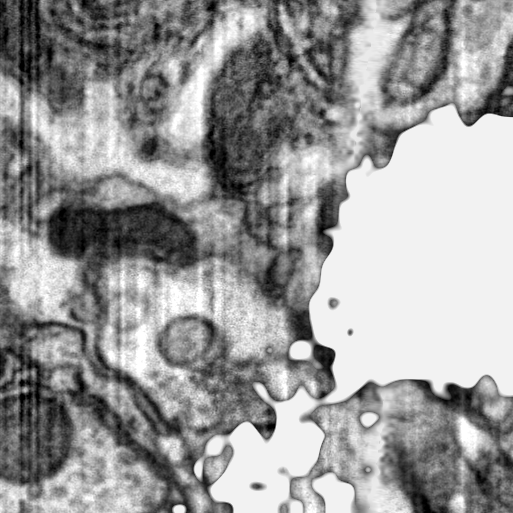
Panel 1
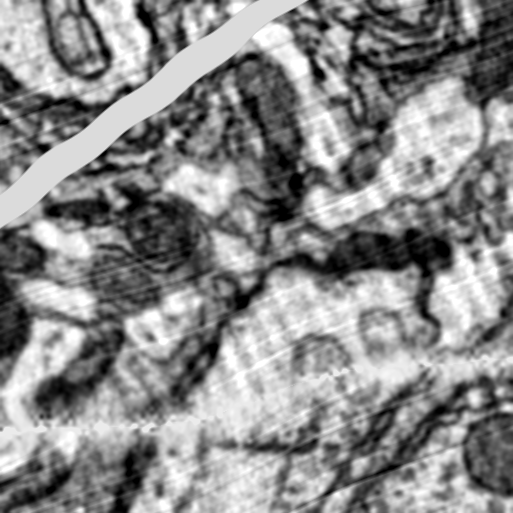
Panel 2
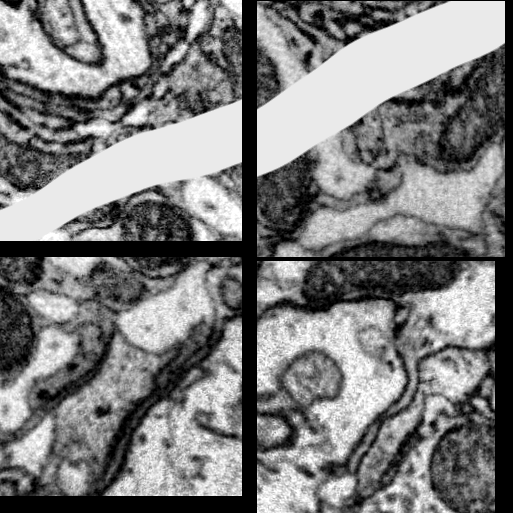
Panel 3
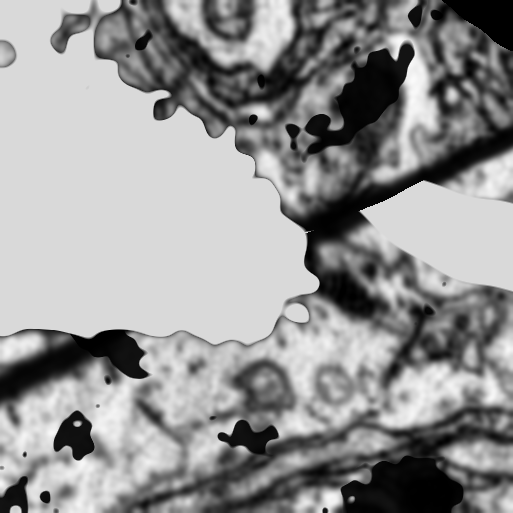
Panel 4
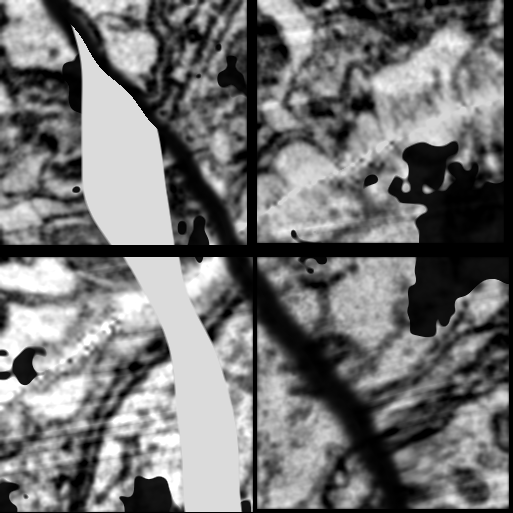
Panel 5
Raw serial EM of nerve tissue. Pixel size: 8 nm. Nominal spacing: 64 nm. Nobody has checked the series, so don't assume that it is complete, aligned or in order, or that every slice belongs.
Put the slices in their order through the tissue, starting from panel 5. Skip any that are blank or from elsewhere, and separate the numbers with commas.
5, 4, 2, 1, 3

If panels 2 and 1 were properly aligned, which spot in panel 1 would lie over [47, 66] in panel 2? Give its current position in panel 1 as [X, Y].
[445, 84]

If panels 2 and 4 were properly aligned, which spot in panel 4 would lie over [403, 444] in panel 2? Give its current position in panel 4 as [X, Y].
[273, 487]

